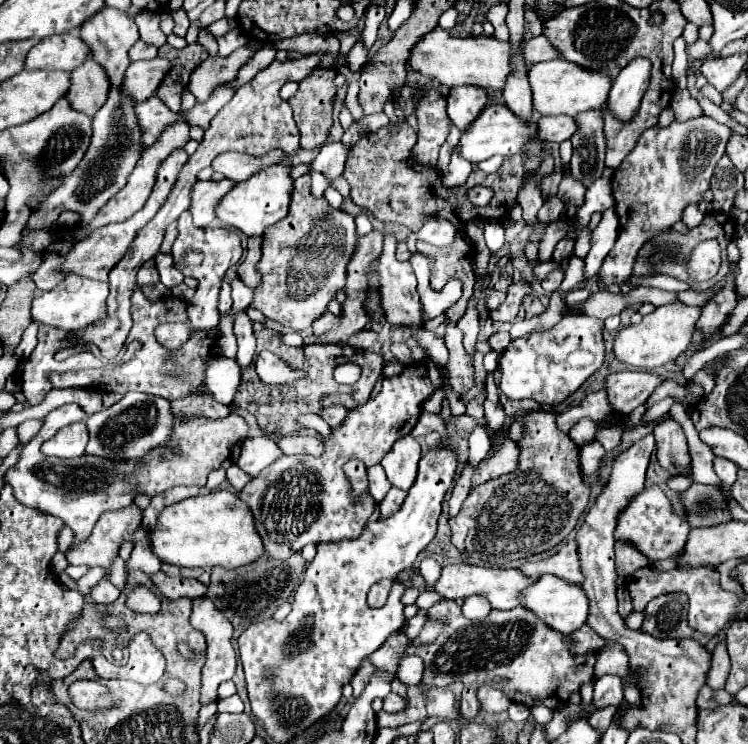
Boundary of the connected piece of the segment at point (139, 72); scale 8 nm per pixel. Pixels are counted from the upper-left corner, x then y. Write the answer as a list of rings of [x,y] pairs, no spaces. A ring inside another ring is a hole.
[[[155,57],[149,61],[135,61],[125,71],[123,89],[135,101],[145,101],[163,83],[163,77],[169,73],[169,69],[171,69],[171,63],[163,57]]]

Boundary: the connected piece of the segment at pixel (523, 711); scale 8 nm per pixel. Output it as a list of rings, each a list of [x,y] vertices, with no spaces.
[[[511,703],[511,707],[509,707],[507,713],[509,713],[509,719],[515,721],[515,723],[519,723],[519,721],[527,721],[527,717],[529,717],[529,707]]]

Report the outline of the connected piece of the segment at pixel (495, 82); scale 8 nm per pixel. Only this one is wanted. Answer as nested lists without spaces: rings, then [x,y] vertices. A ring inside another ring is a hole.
[[[441,27],[427,33],[411,51],[413,69],[437,79],[447,87],[473,85],[491,91],[503,91],[509,73],[513,71],[513,45],[511,41],[499,41],[493,35],[479,37],[451,37]]]

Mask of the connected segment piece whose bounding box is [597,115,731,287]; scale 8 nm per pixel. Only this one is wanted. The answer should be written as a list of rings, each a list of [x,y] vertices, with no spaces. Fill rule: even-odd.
[[[707,115],[683,123],[673,121],[669,127],[655,125],[641,133],[633,151],[611,177],[615,211],[619,217],[619,237],[599,269],[599,285],[619,287],[629,281],[641,247],[653,237],[667,233],[677,221],[681,221],[687,205],[703,201],[717,161],[725,153],[729,133],[729,127]]]

